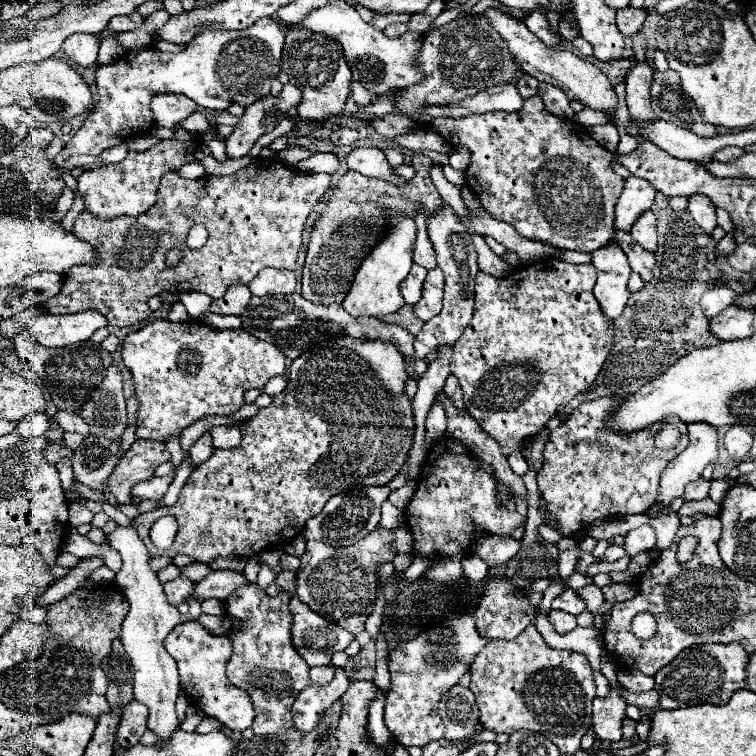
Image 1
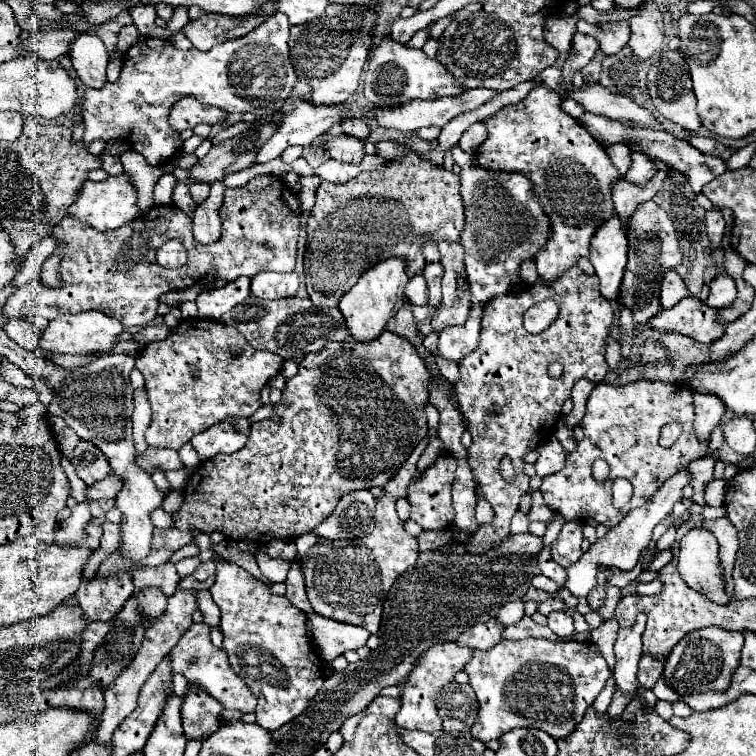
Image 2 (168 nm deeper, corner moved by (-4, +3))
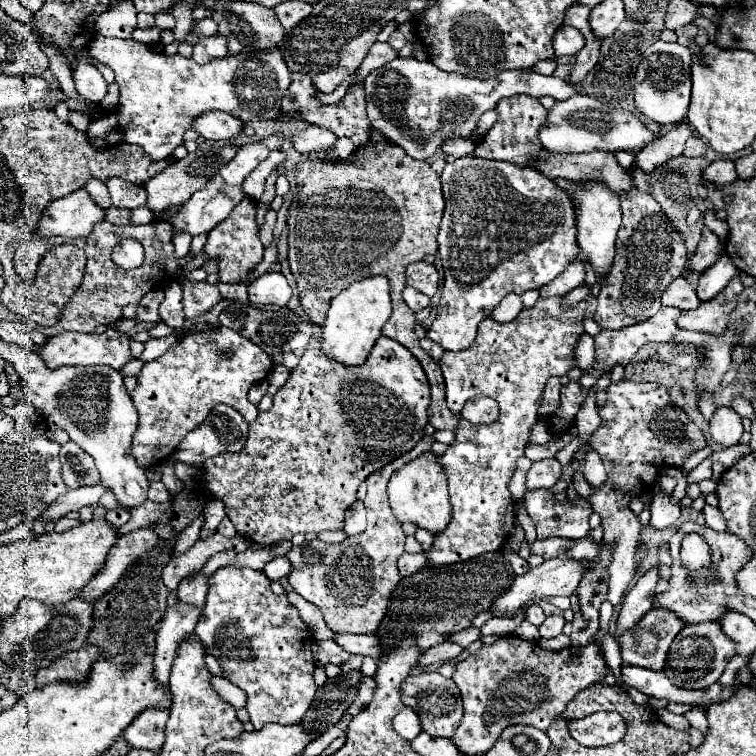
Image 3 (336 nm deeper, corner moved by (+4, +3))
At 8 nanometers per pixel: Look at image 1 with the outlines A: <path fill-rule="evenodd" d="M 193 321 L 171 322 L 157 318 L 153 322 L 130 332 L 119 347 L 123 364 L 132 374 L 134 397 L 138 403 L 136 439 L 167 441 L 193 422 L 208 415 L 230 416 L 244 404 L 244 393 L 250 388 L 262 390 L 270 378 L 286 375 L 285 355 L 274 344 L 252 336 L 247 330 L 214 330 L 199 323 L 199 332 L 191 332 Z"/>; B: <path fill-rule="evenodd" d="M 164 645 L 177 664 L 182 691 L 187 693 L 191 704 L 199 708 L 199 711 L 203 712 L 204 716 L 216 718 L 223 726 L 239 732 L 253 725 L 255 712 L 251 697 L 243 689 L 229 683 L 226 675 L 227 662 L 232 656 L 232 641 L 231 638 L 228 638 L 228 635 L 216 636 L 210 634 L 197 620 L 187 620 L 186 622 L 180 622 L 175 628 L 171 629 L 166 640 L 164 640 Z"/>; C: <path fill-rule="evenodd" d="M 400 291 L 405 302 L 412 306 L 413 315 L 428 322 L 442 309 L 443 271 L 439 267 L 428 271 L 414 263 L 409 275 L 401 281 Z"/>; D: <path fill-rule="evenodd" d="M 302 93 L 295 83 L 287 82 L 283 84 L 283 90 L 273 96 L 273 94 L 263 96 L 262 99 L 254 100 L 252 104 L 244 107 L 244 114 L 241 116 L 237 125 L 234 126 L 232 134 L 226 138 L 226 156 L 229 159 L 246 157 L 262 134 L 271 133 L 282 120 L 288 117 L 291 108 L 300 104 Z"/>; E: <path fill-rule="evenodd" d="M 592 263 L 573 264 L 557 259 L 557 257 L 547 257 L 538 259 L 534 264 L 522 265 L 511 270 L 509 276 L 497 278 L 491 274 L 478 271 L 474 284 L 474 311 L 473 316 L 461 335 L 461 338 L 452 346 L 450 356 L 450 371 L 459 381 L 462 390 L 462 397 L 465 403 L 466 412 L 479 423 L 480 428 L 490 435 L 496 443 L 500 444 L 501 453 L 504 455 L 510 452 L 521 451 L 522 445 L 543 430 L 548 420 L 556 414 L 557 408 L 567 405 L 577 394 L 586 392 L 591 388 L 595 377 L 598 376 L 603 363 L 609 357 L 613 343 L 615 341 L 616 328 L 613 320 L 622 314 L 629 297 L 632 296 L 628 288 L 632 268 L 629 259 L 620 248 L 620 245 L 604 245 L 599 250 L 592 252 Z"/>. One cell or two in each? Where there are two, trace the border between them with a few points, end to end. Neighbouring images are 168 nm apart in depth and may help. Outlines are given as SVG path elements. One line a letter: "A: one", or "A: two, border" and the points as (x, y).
A: one
B: one
C: two, border (428, 271), (423, 280), (420, 297), (413, 306)
D: one
E: two, border (592, 263), (596, 271), (592, 293), (603, 315), (612, 320)

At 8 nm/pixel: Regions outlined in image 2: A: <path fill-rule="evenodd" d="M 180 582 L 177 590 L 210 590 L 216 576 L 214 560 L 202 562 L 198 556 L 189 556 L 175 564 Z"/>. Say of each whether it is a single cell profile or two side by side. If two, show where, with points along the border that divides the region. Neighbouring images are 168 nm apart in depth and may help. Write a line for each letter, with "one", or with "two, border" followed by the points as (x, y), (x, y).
A: two, border (202, 562), (192, 573), (180, 579)

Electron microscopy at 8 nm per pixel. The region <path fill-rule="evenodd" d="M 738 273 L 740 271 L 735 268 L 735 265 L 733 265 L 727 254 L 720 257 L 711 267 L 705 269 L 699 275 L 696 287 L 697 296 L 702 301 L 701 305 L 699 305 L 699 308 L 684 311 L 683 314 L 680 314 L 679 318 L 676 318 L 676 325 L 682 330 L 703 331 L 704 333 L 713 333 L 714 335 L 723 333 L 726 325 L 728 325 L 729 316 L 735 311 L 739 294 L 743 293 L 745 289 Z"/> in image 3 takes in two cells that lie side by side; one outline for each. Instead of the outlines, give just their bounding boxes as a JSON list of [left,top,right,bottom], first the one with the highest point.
[[696,254,740,302],[676,275,745,335]]

